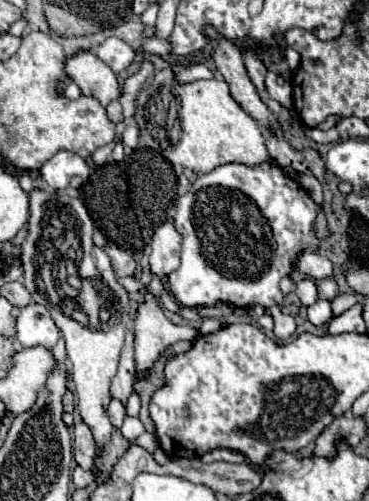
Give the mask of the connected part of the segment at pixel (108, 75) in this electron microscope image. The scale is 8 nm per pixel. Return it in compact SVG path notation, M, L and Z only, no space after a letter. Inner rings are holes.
M81 51L67 59L65 71L83 95L95 97L103 107L119 99L121 87L115 73L91 51Z

